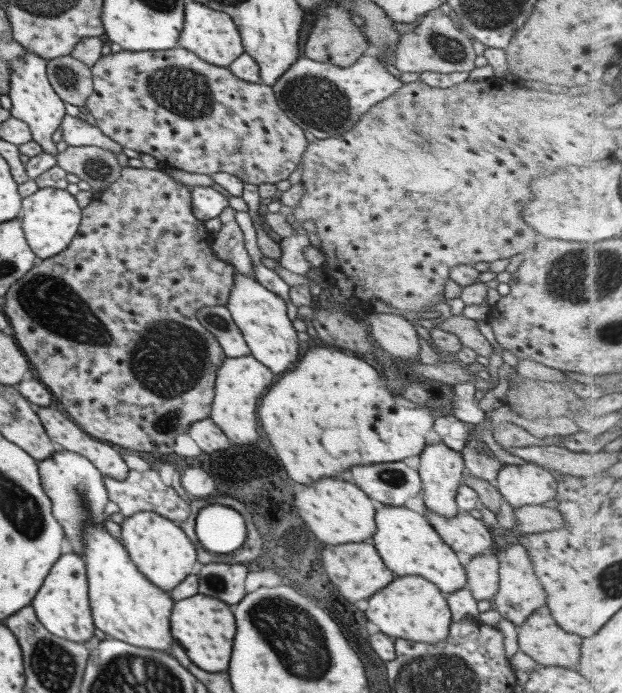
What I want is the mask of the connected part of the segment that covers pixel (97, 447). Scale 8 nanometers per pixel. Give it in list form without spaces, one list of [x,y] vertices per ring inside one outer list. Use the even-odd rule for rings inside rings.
[[[56,405],[49,407],[34,407],[36,415],[43,425],[46,435],[55,443],[55,446],[63,451],[76,452],[84,456],[91,464],[102,474],[103,477],[109,477],[113,480],[123,480],[128,473],[127,466],[123,463],[121,455],[115,447],[107,443],[94,439],[86,432],[83,432],[71,418]]]

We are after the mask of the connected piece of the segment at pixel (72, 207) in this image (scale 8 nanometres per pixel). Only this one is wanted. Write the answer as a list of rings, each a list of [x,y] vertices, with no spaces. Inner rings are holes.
[[[38,188],[34,193],[22,198],[20,203],[20,225],[26,243],[37,261],[47,259],[67,248],[80,223],[80,208],[73,195],[65,189]]]

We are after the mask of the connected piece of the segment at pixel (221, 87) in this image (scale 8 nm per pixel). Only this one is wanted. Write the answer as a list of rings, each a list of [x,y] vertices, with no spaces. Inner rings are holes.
[[[175,46],[166,51],[131,52],[121,50],[116,53],[107,54],[107,56],[101,56],[93,64],[93,67],[90,68],[90,73],[92,93],[85,101],[85,110],[95,118],[96,127],[103,134],[123,148],[129,148],[129,150],[135,150],[138,153],[149,154],[149,156],[153,156],[158,162],[172,166],[173,169],[183,170],[191,174],[210,176],[213,176],[215,172],[227,172],[227,174],[233,174],[233,176],[239,178],[243,183],[255,185],[265,184],[266,182],[274,184],[279,182],[279,180],[285,180],[295,170],[295,167],[300,164],[300,158],[307,142],[305,137],[303,137],[303,131],[299,128],[299,125],[289,120],[289,117],[279,108],[272,87],[263,83],[253,84],[252,82],[245,82],[237,78],[234,74],[231,74],[228,68],[207,64],[207,62],[199,59],[187,49]]]

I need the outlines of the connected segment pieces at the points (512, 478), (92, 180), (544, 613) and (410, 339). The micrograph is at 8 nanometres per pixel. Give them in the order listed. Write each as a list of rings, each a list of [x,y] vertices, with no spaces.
[[[533,463],[503,465],[493,480],[512,509],[541,505],[556,496],[556,481],[547,469]]]
[[[67,145],[57,155],[56,165],[89,184],[91,191],[108,187],[119,178],[121,172],[118,160],[111,151],[92,146]]]
[[[536,608],[529,616],[516,627],[516,643],[518,650],[530,656],[541,667],[573,668],[579,660],[579,636],[567,634],[553,622],[550,612],[543,608]]]
[[[372,313],[367,316],[372,338],[397,361],[414,363],[419,352],[418,335],[401,315]]]

